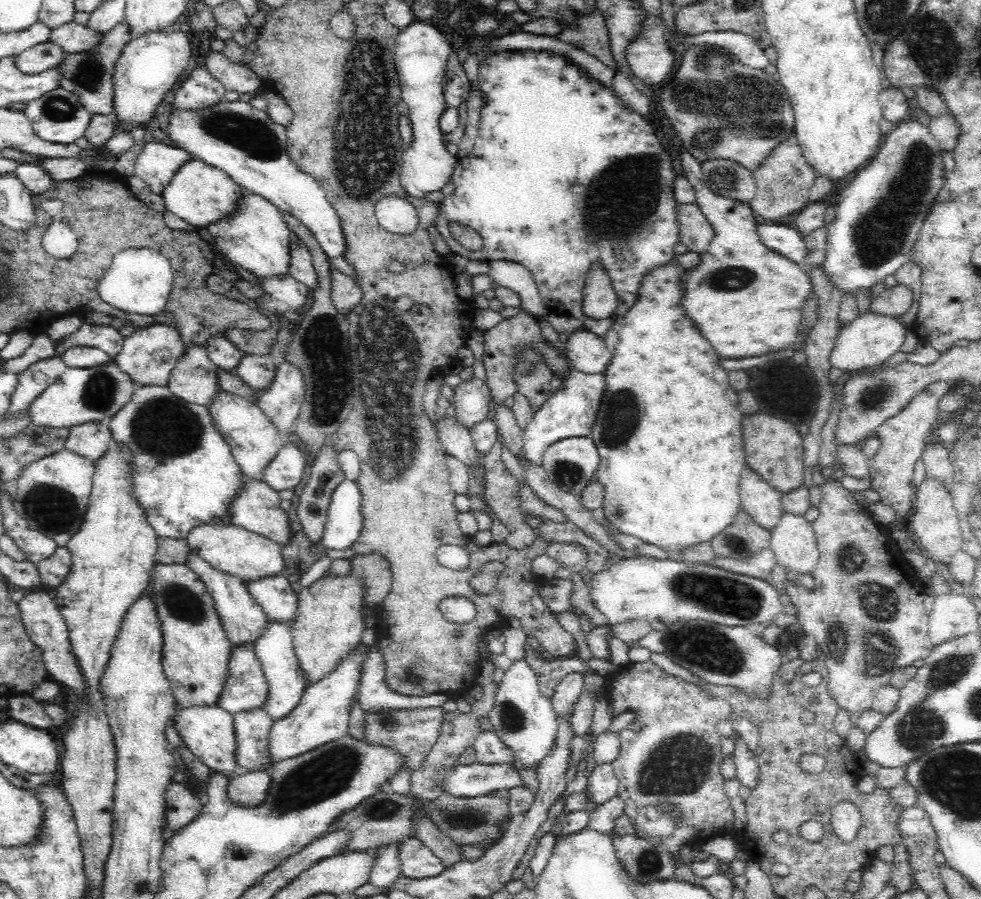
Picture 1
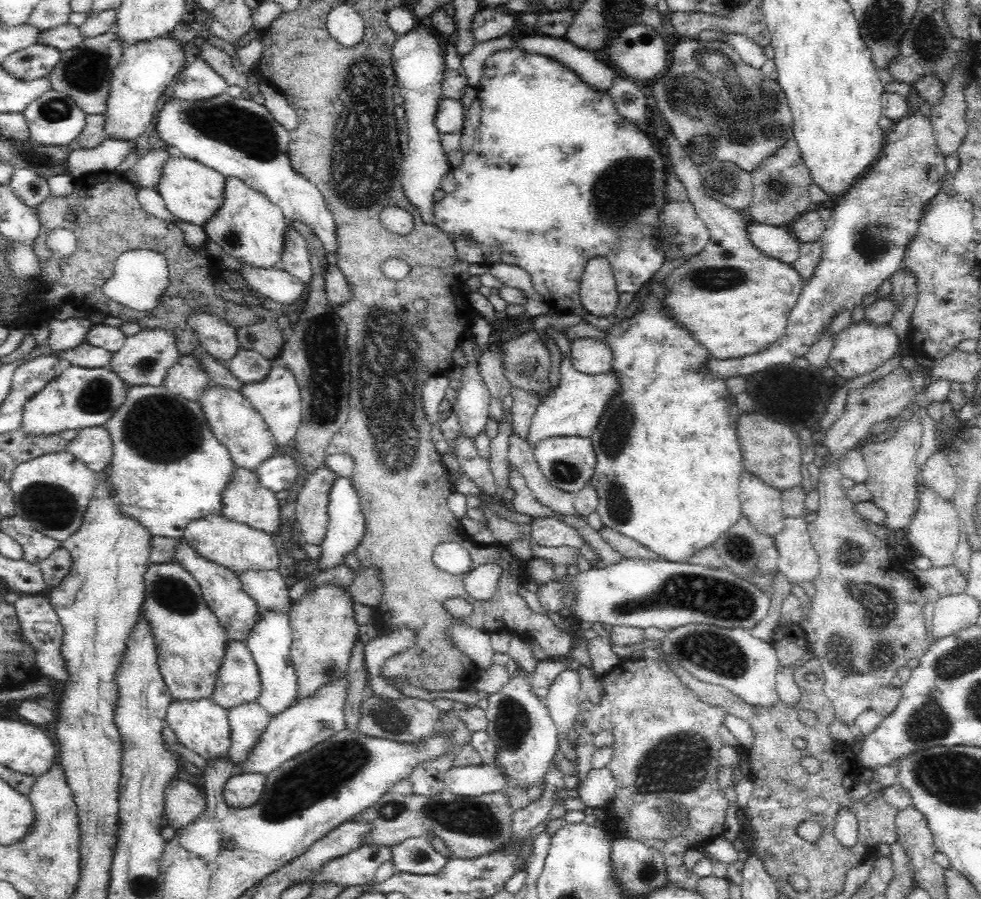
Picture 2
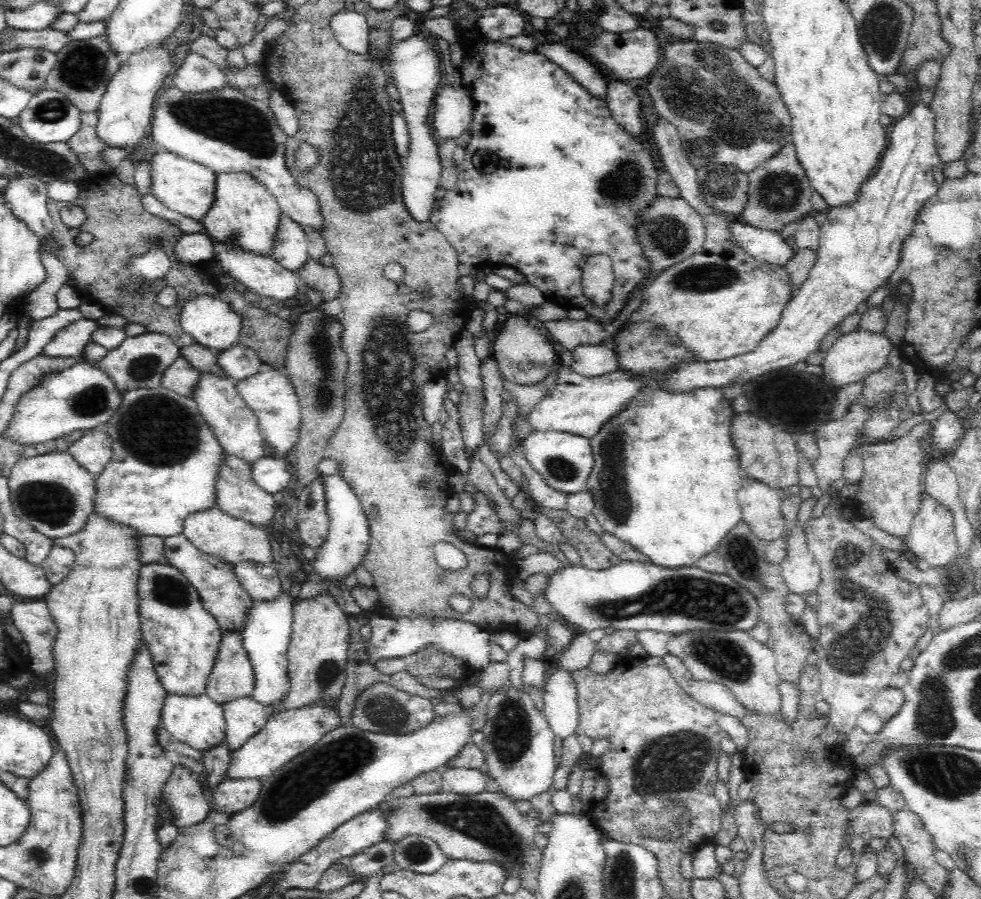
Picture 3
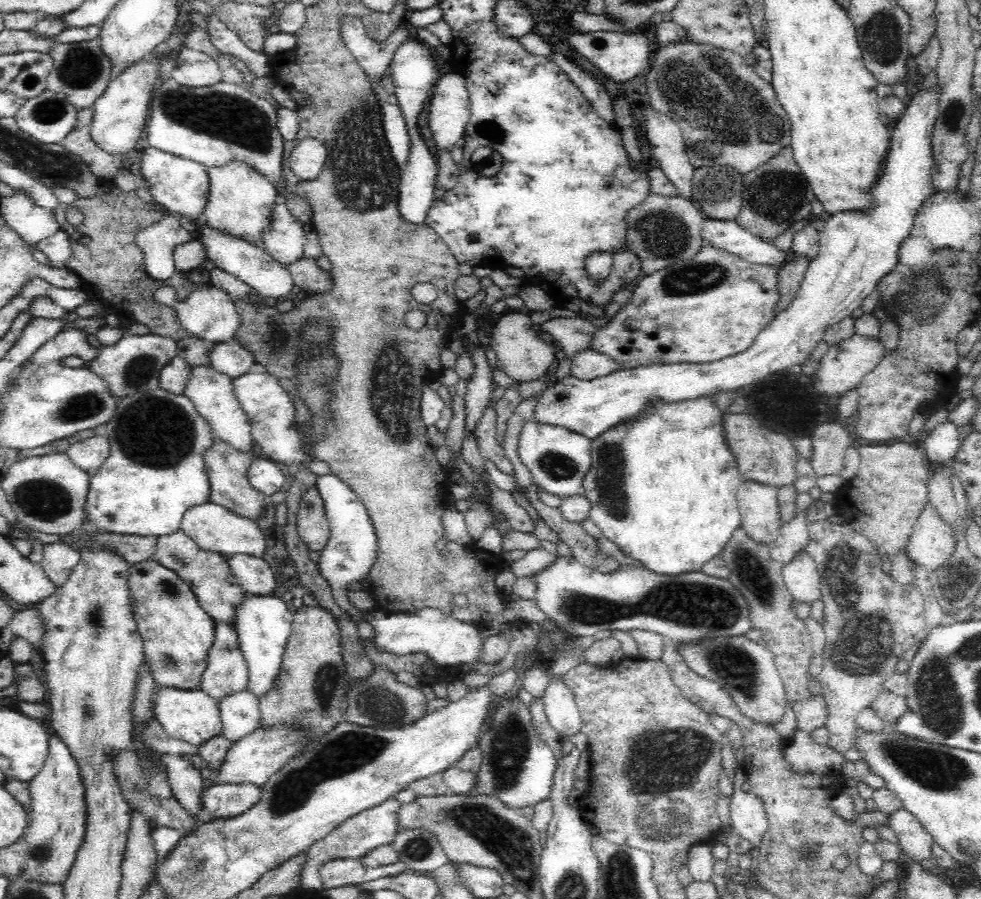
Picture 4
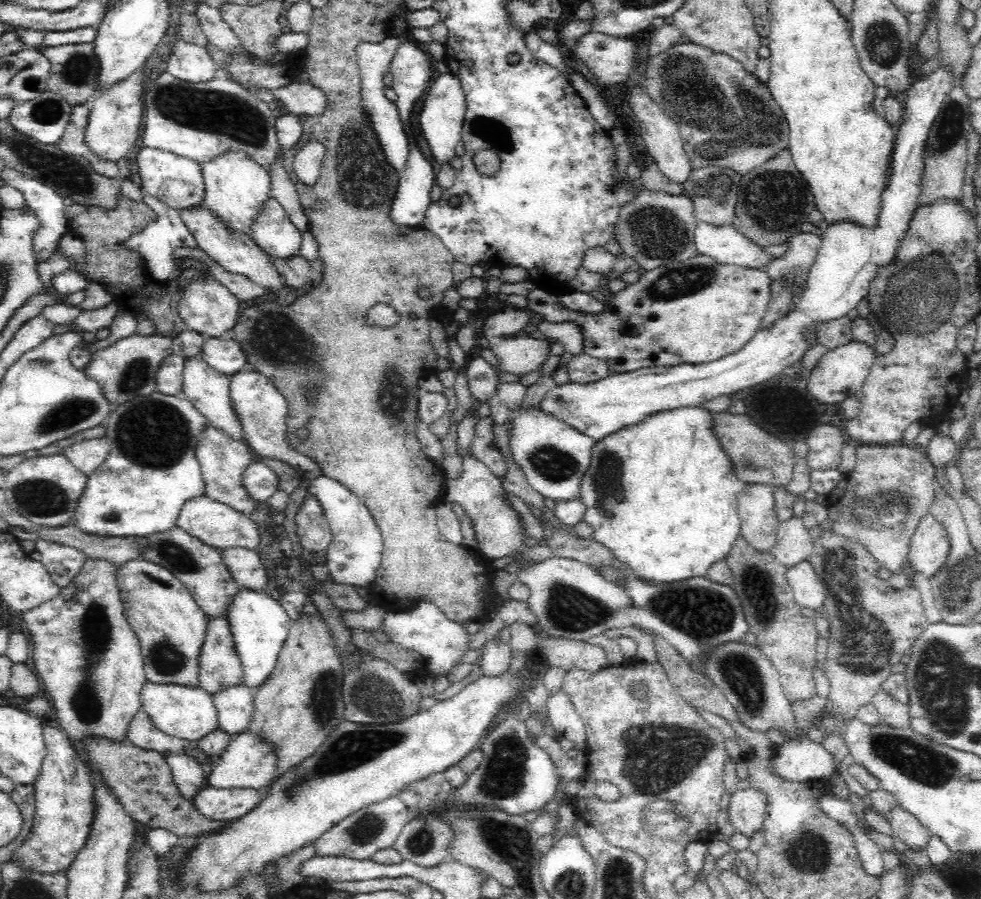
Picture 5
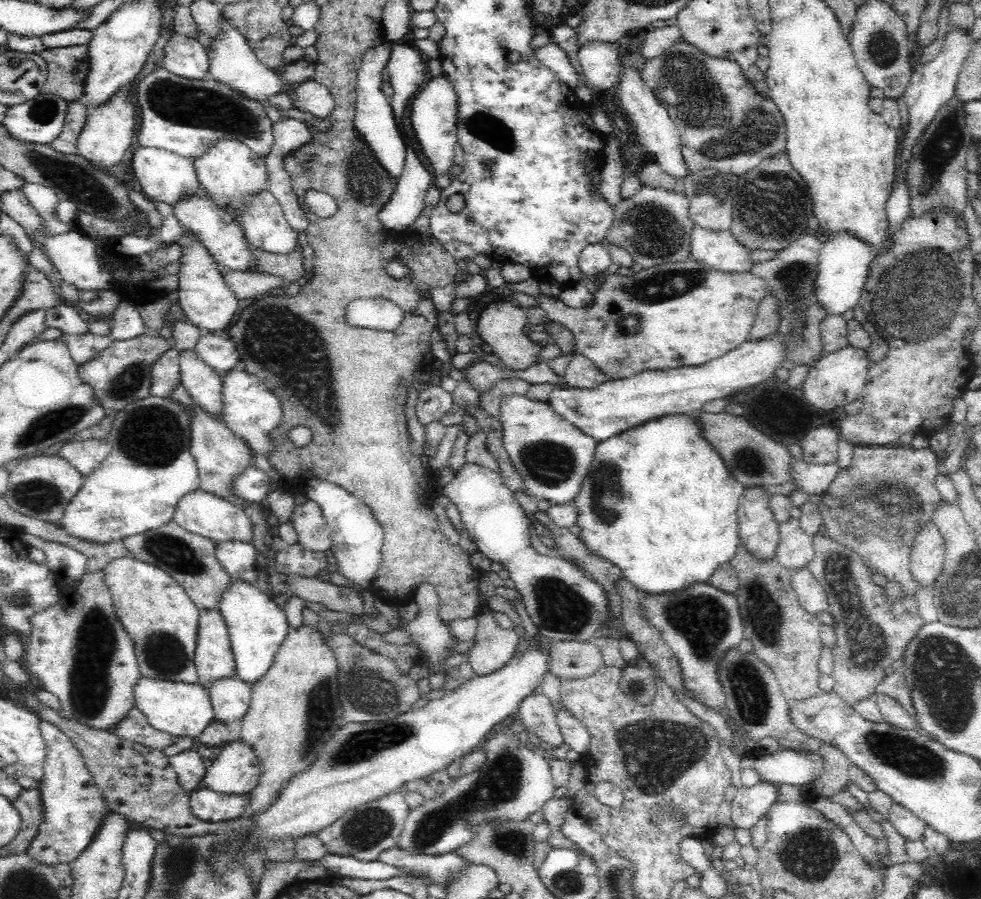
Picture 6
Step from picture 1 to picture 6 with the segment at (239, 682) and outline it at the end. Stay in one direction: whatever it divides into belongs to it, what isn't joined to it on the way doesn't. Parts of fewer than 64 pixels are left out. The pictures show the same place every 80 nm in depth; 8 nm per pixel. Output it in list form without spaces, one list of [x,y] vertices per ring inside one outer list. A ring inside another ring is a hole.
[[[197,607],[195,667],[199,682],[235,676],[235,662],[226,623],[216,609]]]

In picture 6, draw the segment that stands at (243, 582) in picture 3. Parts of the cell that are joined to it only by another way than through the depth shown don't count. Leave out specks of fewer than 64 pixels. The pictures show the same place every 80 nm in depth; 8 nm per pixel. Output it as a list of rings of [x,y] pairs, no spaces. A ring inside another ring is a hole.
[[[220,541],[215,542],[215,555],[232,579],[255,583],[258,578],[256,569],[256,550],[252,542]]]

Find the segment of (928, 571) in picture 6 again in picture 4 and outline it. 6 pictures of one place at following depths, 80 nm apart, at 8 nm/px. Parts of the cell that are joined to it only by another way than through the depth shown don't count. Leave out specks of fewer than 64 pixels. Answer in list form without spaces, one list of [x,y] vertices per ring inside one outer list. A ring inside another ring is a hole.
[[[928,502],[918,522],[913,526],[912,535],[905,549],[913,566],[922,566],[931,572],[945,566],[955,549],[952,529],[942,522]]]

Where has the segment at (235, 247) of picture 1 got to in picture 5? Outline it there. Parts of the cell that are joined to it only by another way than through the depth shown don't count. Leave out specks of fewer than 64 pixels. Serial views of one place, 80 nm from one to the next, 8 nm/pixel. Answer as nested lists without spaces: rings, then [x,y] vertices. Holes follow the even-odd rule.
[[[230,147],[199,164],[204,183],[203,204],[210,207],[230,227],[249,230],[259,206],[270,195],[268,168],[254,161],[244,150]]]

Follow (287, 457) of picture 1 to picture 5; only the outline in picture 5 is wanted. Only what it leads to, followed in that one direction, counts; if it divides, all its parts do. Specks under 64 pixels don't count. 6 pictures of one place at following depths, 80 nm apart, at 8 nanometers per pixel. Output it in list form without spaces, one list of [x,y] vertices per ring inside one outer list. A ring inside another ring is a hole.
[[[254,461],[242,473],[241,485],[255,502],[265,504],[269,496],[278,489],[279,477],[268,466]]]

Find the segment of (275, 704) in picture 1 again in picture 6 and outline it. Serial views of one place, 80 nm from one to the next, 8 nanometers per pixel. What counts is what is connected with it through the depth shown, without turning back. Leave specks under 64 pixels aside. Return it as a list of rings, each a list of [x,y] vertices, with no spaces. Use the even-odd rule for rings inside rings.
[[[231,579],[220,595],[217,609],[229,634],[230,648],[235,662],[235,676],[252,684],[270,668],[276,651],[287,635],[285,613],[253,583]]]

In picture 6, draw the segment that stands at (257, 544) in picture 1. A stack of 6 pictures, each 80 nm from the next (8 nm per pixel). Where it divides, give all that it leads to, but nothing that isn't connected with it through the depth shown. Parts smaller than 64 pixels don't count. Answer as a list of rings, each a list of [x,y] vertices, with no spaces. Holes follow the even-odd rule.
[[[198,487],[191,490],[177,500],[173,520],[192,534],[200,534],[214,542],[228,541],[235,539],[244,542],[252,542],[254,533],[250,517],[240,506],[231,503],[216,493],[210,493]]]

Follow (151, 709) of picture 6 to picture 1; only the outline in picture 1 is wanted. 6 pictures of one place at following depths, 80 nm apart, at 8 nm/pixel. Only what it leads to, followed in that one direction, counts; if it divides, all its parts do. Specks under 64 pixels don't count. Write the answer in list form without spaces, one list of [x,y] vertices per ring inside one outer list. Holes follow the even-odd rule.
[[[190,705],[187,707],[176,706],[171,716],[176,733],[187,746],[188,751],[194,754],[199,760],[211,770],[223,772],[228,780],[233,777],[234,769],[237,766],[234,761],[234,750],[236,750],[236,737],[234,737],[234,720],[227,710],[220,705]]]

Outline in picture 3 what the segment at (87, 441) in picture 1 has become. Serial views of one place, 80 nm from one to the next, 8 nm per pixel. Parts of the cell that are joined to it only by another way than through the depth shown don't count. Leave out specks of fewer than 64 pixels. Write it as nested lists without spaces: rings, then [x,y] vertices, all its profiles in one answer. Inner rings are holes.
[[[96,430],[84,432],[80,440],[70,444],[69,453],[92,476],[97,476],[112,456],[112,445],[107,433]]]

